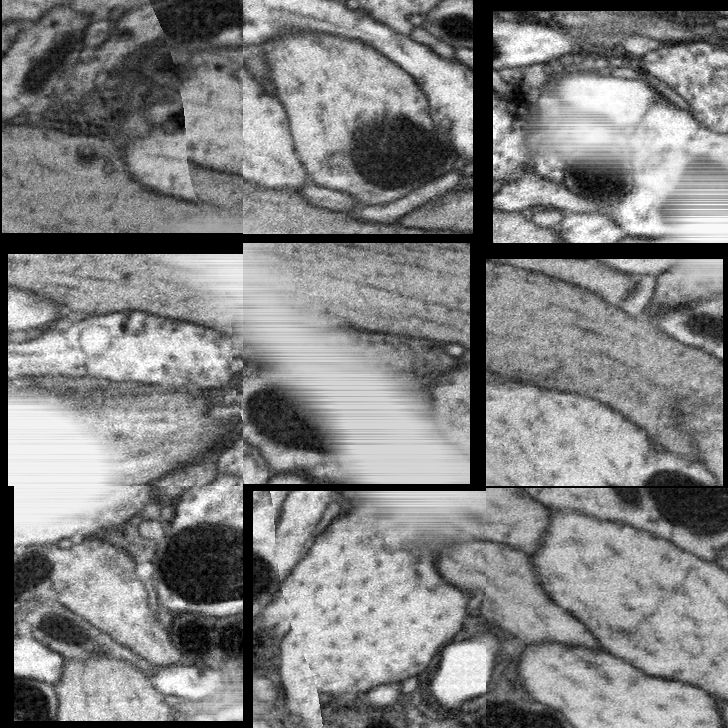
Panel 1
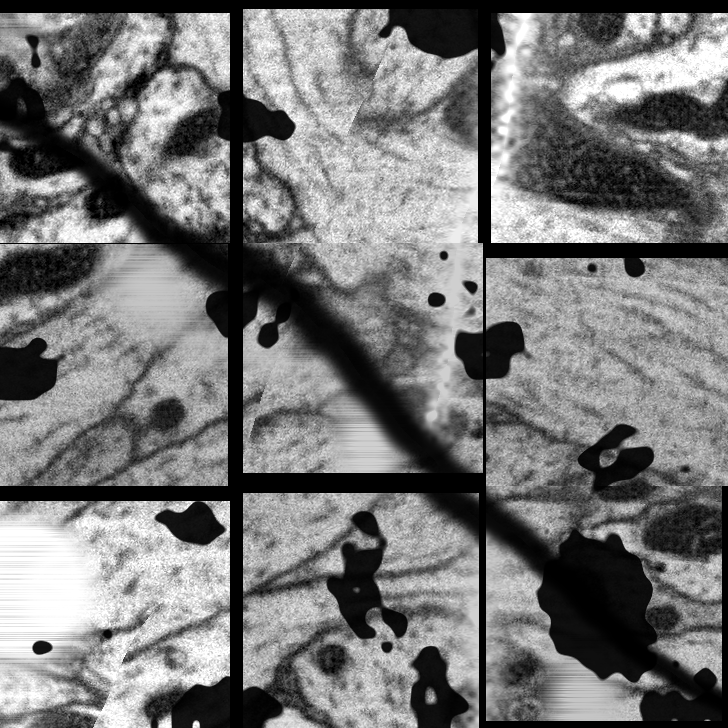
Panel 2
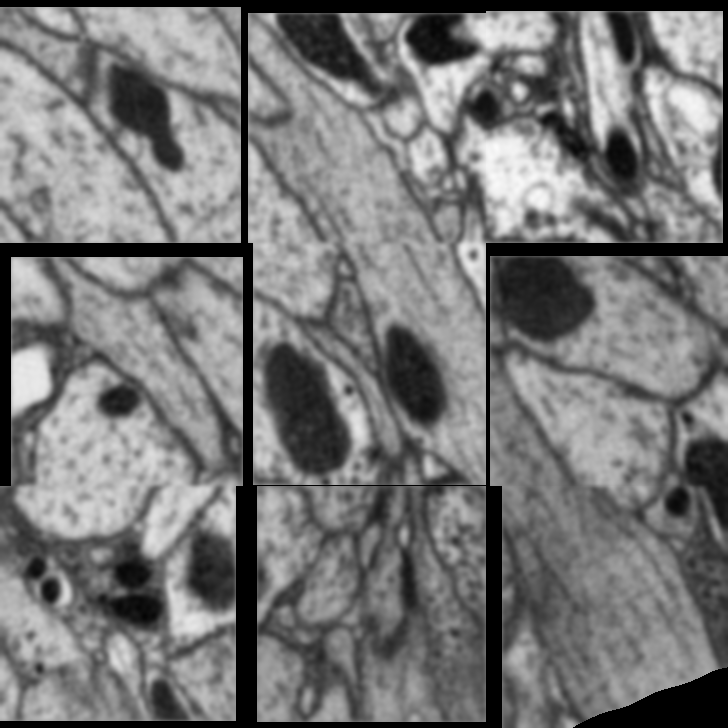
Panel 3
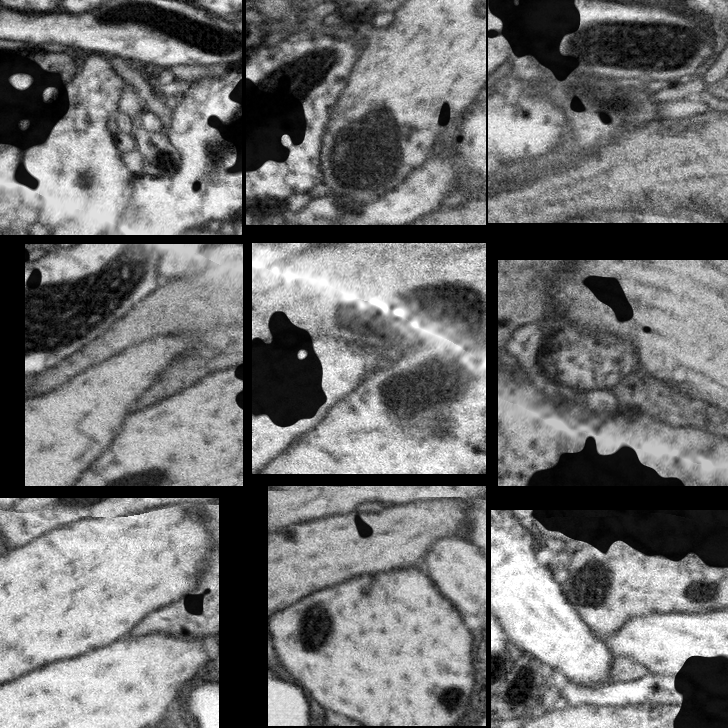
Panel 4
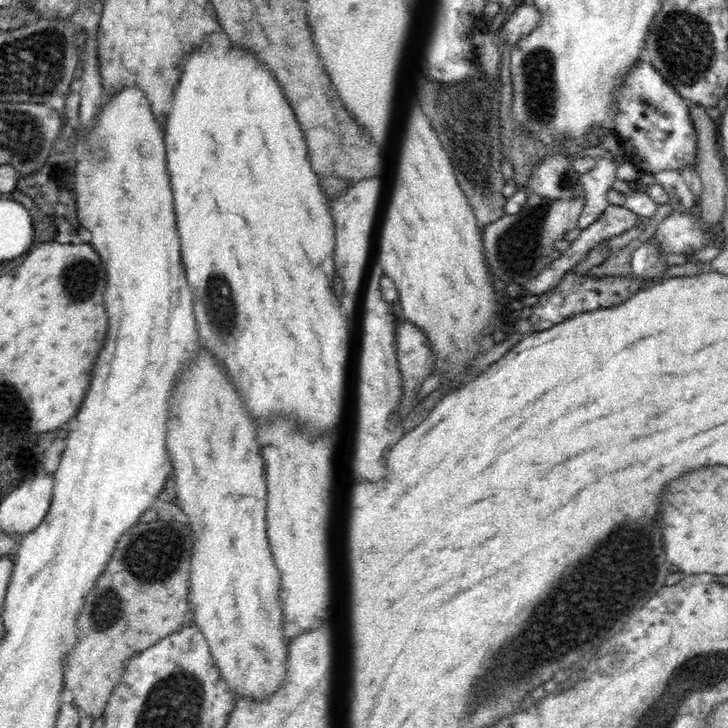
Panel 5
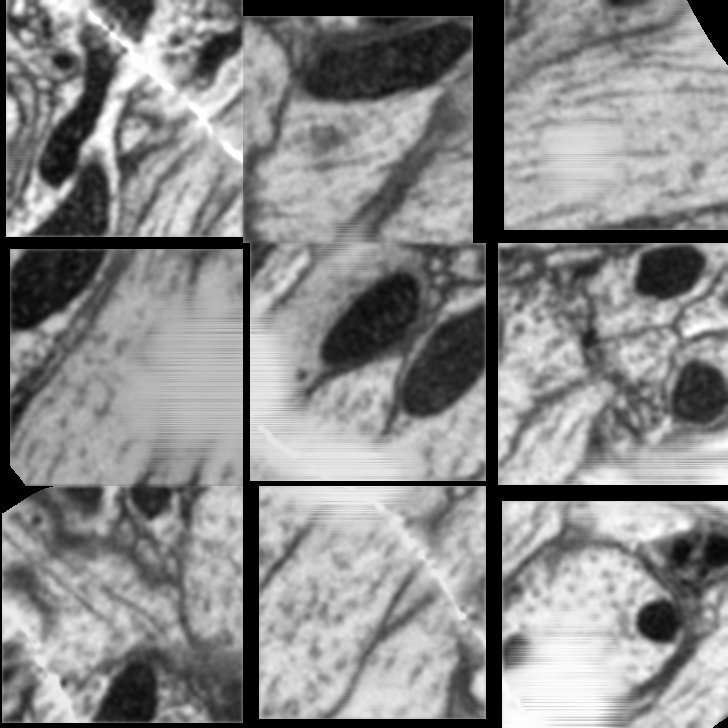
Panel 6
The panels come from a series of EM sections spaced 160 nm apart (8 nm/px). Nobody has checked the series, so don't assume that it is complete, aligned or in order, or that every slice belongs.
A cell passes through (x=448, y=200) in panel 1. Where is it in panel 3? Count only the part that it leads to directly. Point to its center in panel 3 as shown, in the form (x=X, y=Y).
(x=446, y=217)

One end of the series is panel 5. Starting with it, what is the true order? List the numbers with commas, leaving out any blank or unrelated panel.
5, 2, 6, 4, 3, 1

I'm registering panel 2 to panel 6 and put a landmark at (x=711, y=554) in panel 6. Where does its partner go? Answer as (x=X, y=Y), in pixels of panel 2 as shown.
(x=542, y=681)

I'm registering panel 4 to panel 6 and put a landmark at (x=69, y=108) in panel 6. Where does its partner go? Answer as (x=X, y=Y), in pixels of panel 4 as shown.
(x=145, y=201)

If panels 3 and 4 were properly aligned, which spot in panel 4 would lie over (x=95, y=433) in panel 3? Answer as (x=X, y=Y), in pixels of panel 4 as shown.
(x=336, y=640)

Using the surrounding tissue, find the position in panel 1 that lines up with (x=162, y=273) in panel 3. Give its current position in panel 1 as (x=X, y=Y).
(x=514, y=522)

